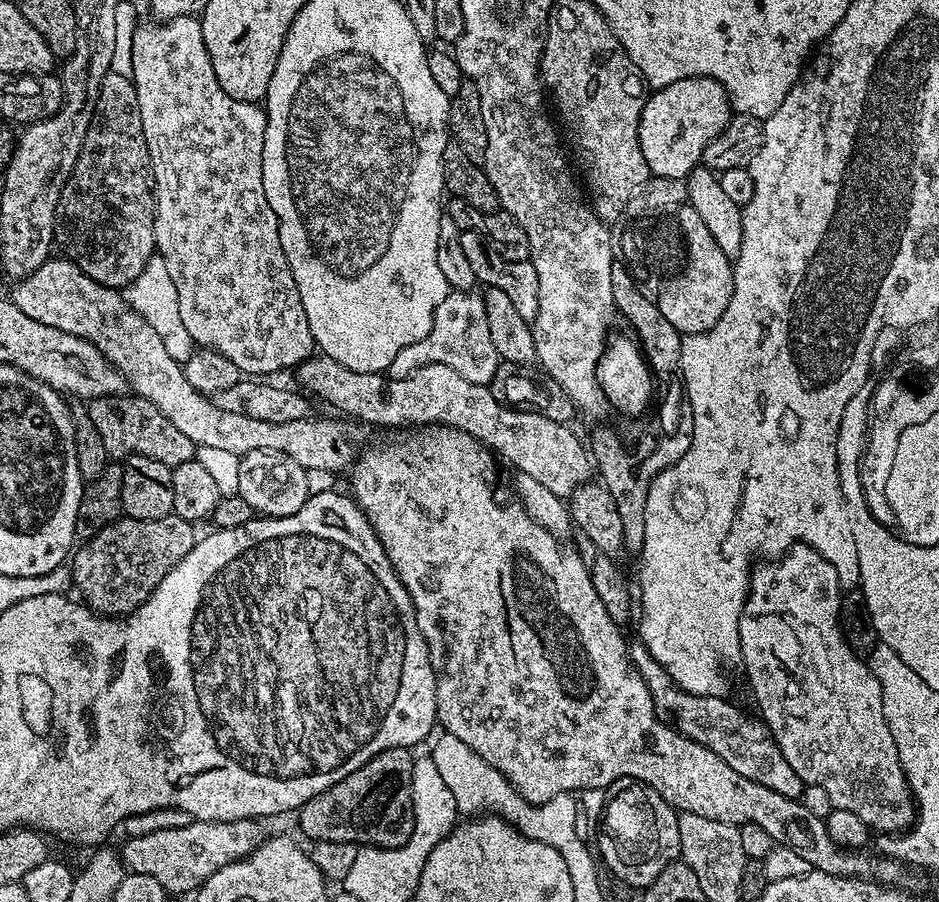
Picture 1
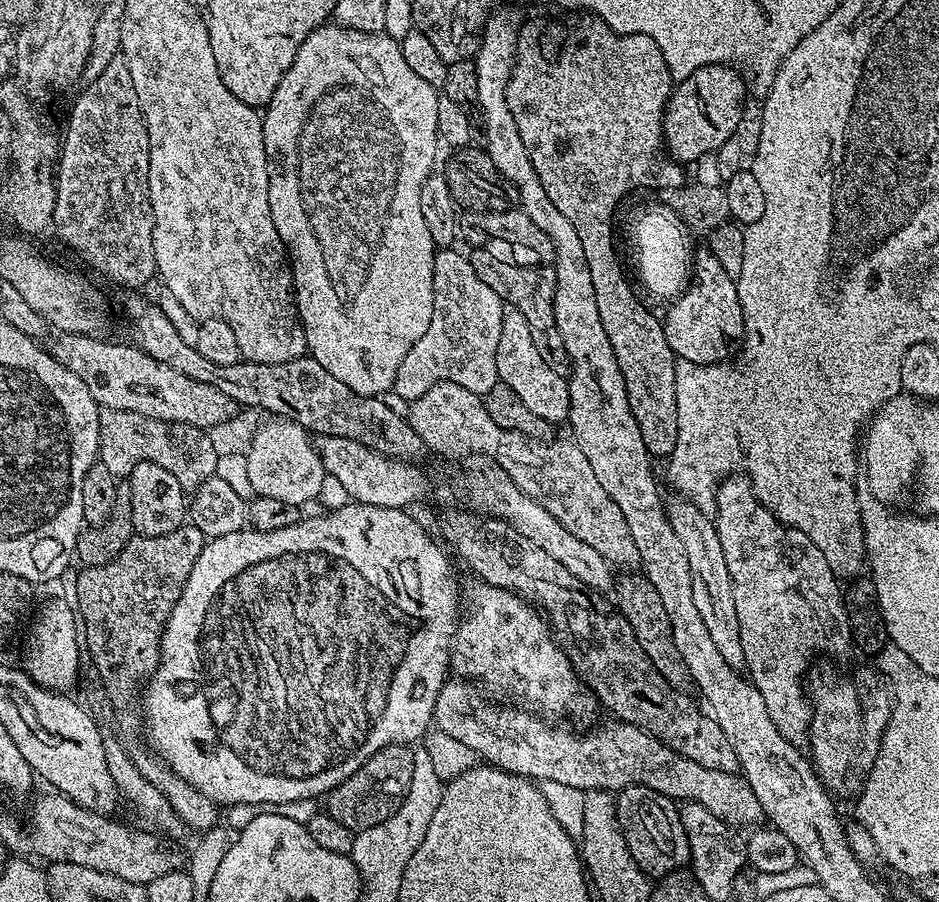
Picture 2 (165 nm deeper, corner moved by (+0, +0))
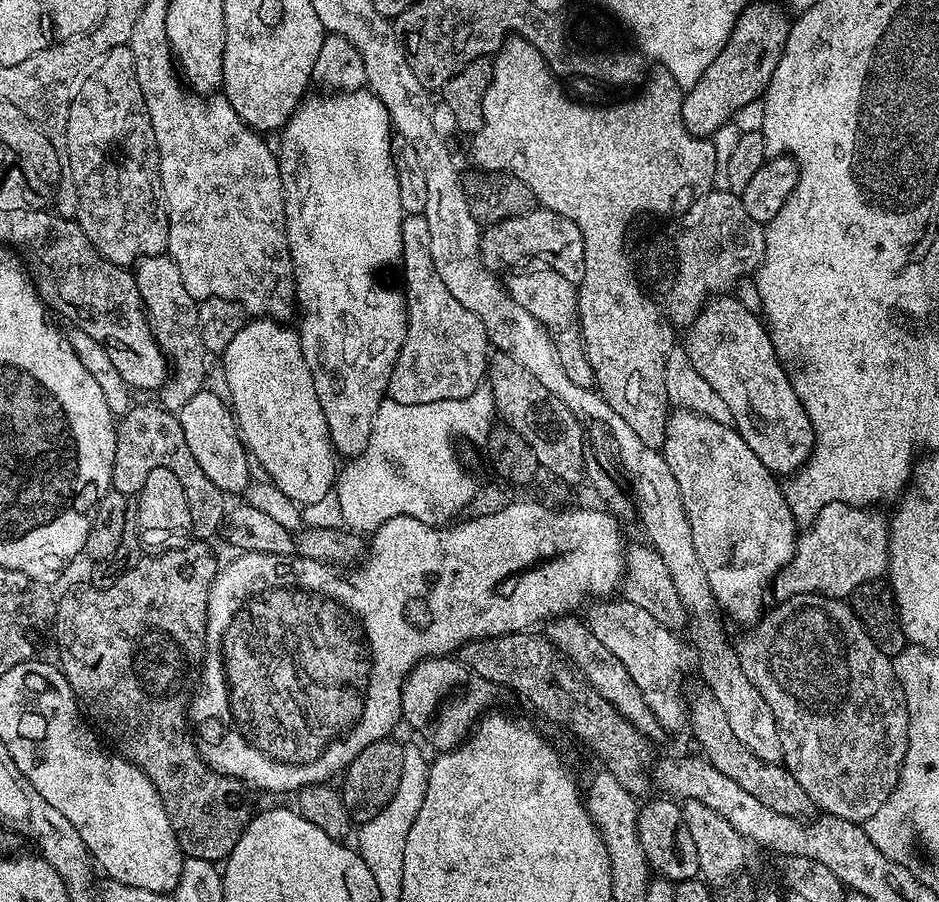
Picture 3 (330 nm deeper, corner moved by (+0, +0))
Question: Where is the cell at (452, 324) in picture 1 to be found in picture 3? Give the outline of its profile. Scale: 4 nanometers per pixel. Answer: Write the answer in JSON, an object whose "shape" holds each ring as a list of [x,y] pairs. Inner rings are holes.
{"shape":[[[405,215],[402,226],[402,291],[408,310],[408,329],[402,342],[402,350],[392,367],[388,383],[387,399],[402,402],[406,406],[425,404],[426,402],[442,402],[457,400],[474,394],[485,383],[490,359],[488,335],[478,318],[450,290],[446,290],[446,282],[438,278],[438,270],[434,270],[434,258],[430,255],[430,225],[424,215]]]}

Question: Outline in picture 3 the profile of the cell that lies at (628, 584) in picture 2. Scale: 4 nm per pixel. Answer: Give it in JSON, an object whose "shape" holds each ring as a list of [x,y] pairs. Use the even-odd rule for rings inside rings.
{"shape":[[[700,686],[700,689],[693,694],[692,700],[687,701],[688,721],[692,736],[700,743],[703,759],[714,766],[721,774],[726,774],[726,778],[731,778],[733,782],[738,782],[742,790],[754,794],[762,806],[770,810],[776,810],[778,814],[793,816],[796,820],[807,821],[809,818],[817,815],[818,809],[815,802],[798,786],[798,778],[790,774],[788,769],[780,764],[767,764],[764,760],[758,758],[742,742],[738,742],[738,737],[734,734],[734,729],[730,726],[730,721],[726,719],[726,714],[714,698],[714,694],[706,686]]]}

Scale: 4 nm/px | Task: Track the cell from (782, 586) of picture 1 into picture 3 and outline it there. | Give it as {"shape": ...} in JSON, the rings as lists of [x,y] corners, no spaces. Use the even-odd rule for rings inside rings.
{"shape":[[[699,410],[673,411],[668,418],[662,451],[666,466],[670,466],[670,474],[674,474],[674,482],[678,482],[698,562],[702,562],[702,570],[706,570],[716,603],[738,623],[752,626],[765,611],[764,592],[766,596],[766,589],[775,580],[776,573],[785,568],[796,553],[798,525],[784,497],[781,481],[770,470],[766,470],[766,466],[762,466],[758,454],[746,446],[735,427],[724,422],[720,418],[706,418]]]}

